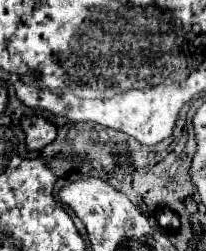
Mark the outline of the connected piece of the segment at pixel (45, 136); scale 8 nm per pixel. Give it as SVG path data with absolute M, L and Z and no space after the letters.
M25 116L21 118L21 128L25 132L27 150L41 150L47 144L51 144L57 136L55 124L45 120L43 116Z

